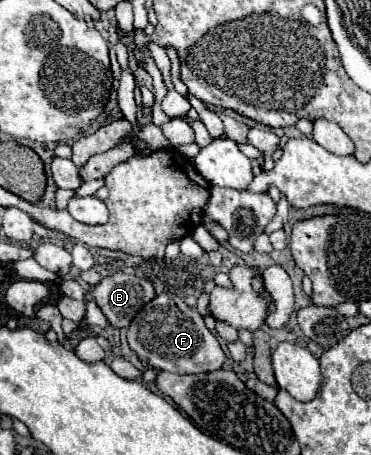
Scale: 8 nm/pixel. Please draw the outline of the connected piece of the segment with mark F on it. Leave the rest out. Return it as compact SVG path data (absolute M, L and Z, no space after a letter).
M157 295L147 303L131 321L127 329L127 343L131 351L141 359L149 361L153 369L177 373L177 375L193 375L193 373L209 373L217 371L225 363L225 353L217 341L217 337L205 327L203 317L195 307L189 307L177 295Z

